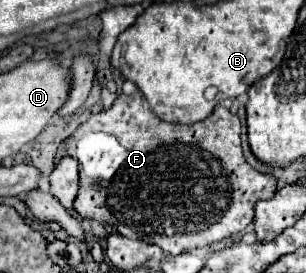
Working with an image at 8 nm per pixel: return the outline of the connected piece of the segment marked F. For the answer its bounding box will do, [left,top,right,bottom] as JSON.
[68,92,276,254]

